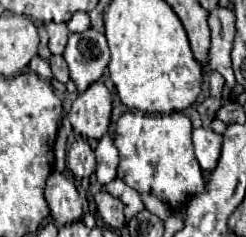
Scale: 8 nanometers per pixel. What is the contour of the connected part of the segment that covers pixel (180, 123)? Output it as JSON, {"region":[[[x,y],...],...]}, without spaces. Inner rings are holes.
{"region":[[[126,111],[116,123],[114,141],[120,151],[118,177],[138,193],[152,193],[172,209],[186,205],[190,195],[202,193],[206,183],[192,147],[192,122],[183,112],[156,115]]]}

